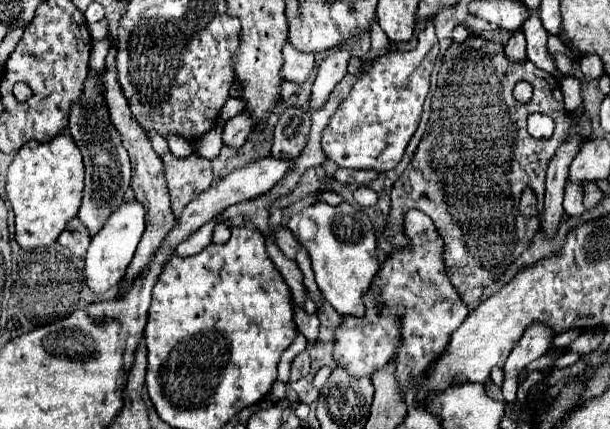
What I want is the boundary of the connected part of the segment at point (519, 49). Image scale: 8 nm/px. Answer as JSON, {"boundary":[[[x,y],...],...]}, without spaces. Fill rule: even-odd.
{"boundary":[[[520,28],[510,34],[510,40],[506,42],[506,56],[512,60],[526,60],[526,38]]]}

